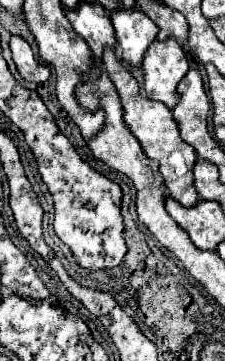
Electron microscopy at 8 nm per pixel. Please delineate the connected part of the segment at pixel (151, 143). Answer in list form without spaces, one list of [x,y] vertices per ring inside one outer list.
[[[104,48],[102,62],[104,62],[106,70],[108,70],[110,80],[114,82],[114,86],[116,86],[116,90],[118,90],[120,100],[122,100],[126,124],[130,126],[132,134],[134,134],[134,136],[138,138],[138,142],[142,144],[144,154],[160,164],[160,174],[164,176],[164,182],[166,182],[166,188],[168,188],[170,196],[172,196],[174,200],[178,200],[180,204],[184,204],[184,206],[196,206],[196,204],[198,204],[198,194],[196,194],[194,176],[192,176],[192,166],[194,166],[196,154],[194,154],[192,146],[188,146],[188,144],[182,142],[180,130],[178,130],[178,126],[176,126],[176,122],[174,122],[172,112],[170,112],[164,104],[160,104],[160,102],[152,102],[152,100],[140,96],[138,82],[136,82],[134,76],[122,66],[122,62],[116,58],[116,54],[114,54],[112,48]]]

